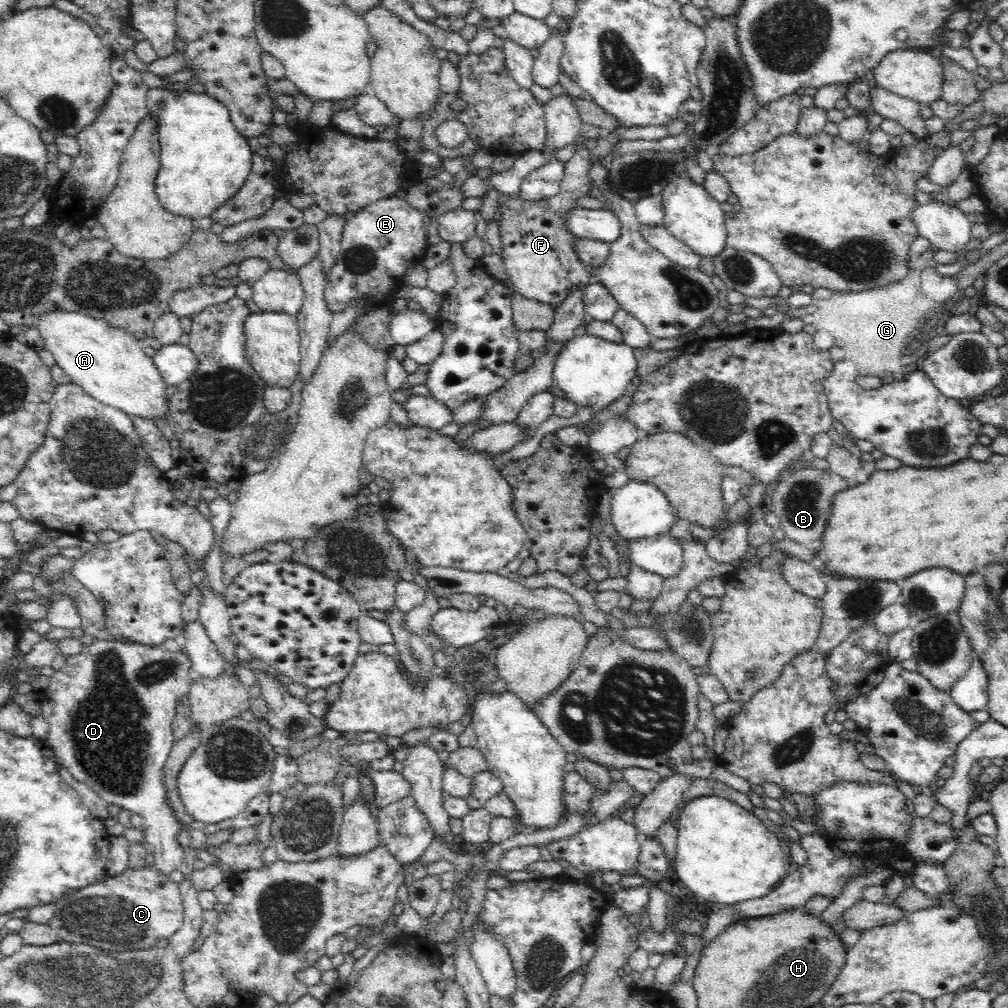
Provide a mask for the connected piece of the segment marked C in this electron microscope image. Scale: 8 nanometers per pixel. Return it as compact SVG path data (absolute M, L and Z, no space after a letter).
M155 863L146 864L144 868L128 866L116 877L108 877L103 882L68 891L55 902L55 913L48 925L58 933L62 941L87 944L103 951L124 952L154 948L158 940L169 939L182 926L185 918L183 900L179 885L160 872Z

